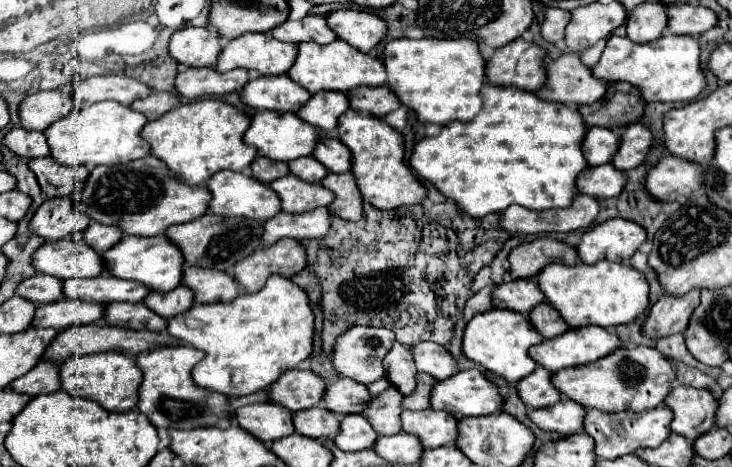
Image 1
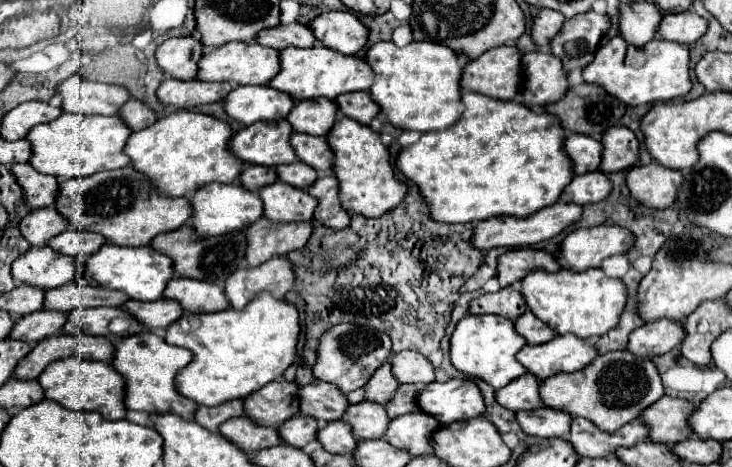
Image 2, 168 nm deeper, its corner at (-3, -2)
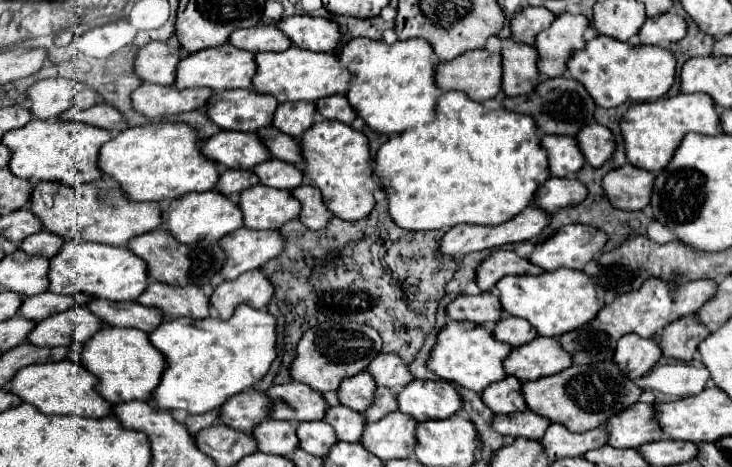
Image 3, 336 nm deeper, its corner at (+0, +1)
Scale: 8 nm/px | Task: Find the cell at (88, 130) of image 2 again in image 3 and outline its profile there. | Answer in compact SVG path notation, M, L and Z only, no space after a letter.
M31 120L23 128L11 130L3 136L1 144L11 150L9 158L9 172L17 178L29 180L29 182L41 182L51 180L59 184L67 184L71 188L77 188L81 180L87 178L87 182L95 182L101 178L101 172L97 168L97 156L99 148L111 140L111 134L105 130L99 130L95 126L77 124L77 122L63 122L63 120Z

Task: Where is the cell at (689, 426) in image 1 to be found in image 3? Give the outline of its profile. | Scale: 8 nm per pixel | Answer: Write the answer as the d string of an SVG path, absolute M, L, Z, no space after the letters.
M635 402L627 410L615 414L615 418L607 420L605 430L609 432L608 444L615 448L637 448L665 436L655 422L653 406L643 402Z

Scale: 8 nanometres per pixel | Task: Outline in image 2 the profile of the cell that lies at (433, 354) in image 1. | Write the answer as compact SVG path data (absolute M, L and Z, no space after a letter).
M414 349L400 351L392 357L392 369L394 377L398 377L400 383L414 383L414 385L426 385L434 381L434 367L432 363Z

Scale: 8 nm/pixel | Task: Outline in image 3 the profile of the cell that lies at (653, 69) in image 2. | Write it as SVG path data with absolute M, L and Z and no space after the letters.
M595 36L593 40L589 40L585 44L583 50L573 52L573 56L567 60L567 70L569 70L571 78L575 78L577 82L581 82L585 86L585 90L591 94L591 98L597 102L597 106L615 108L627 100L643 102L643 100L651 100L651 98L661 98L675 80L675 56L661 46L639 44L639 46L629 48L627 42L619 42L619 40L607 38L607 36Z

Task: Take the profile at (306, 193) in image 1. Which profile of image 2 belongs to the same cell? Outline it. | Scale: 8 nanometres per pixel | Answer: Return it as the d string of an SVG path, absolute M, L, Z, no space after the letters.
M276 181L260 189L260 199L264 201L264 217L270 221L310 221L318 199L298 187L284 185Z

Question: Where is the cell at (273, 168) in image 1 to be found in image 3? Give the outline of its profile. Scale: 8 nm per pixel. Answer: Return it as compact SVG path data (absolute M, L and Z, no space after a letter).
M223 170L215 190L221 192L223 196L231 196L231 194L239 194L241 190L247 190L255 184L259 184L259 178L255 178L255 174L251 174L251 170Z

